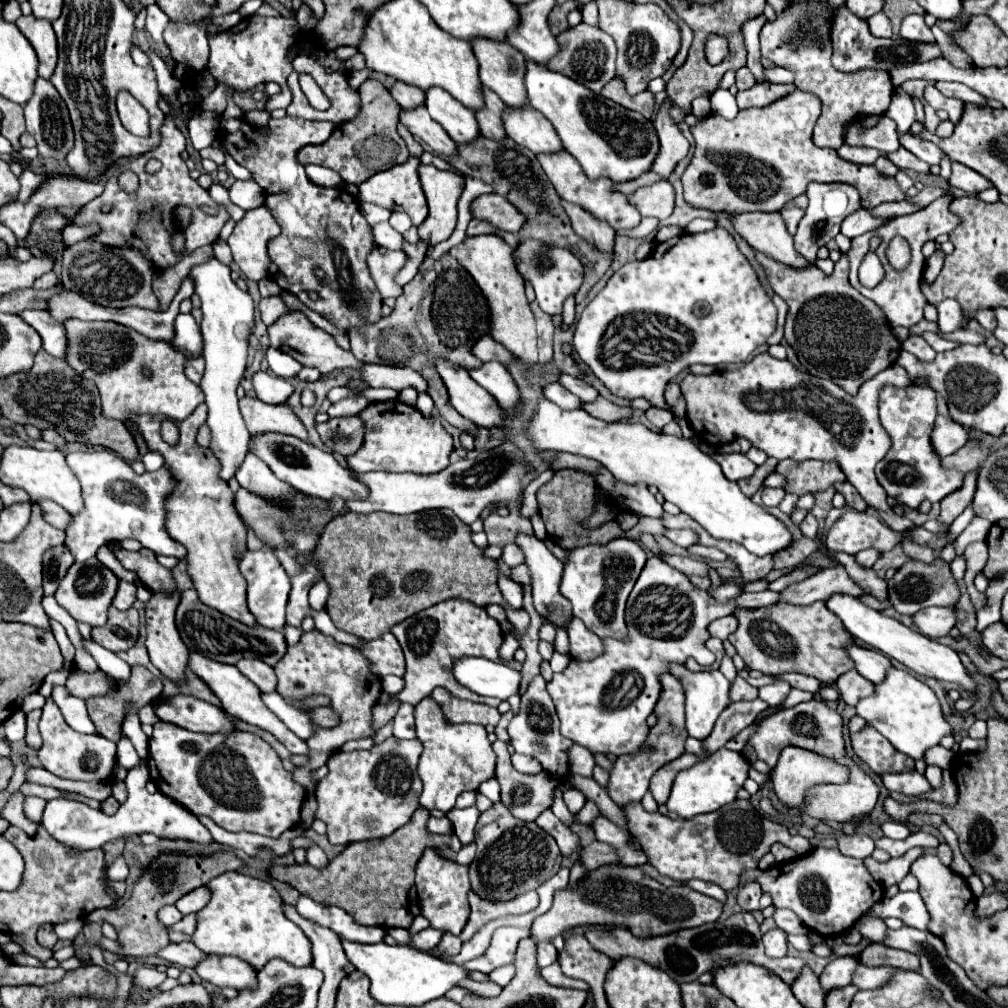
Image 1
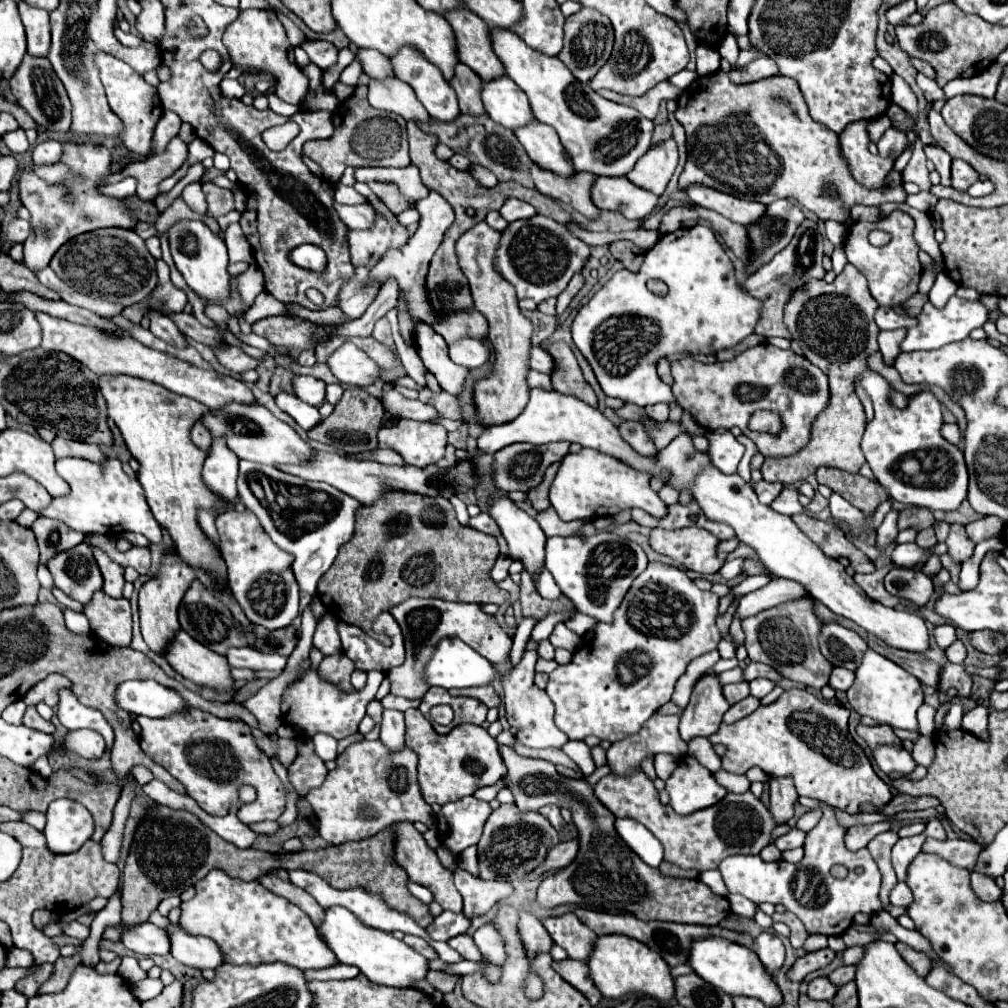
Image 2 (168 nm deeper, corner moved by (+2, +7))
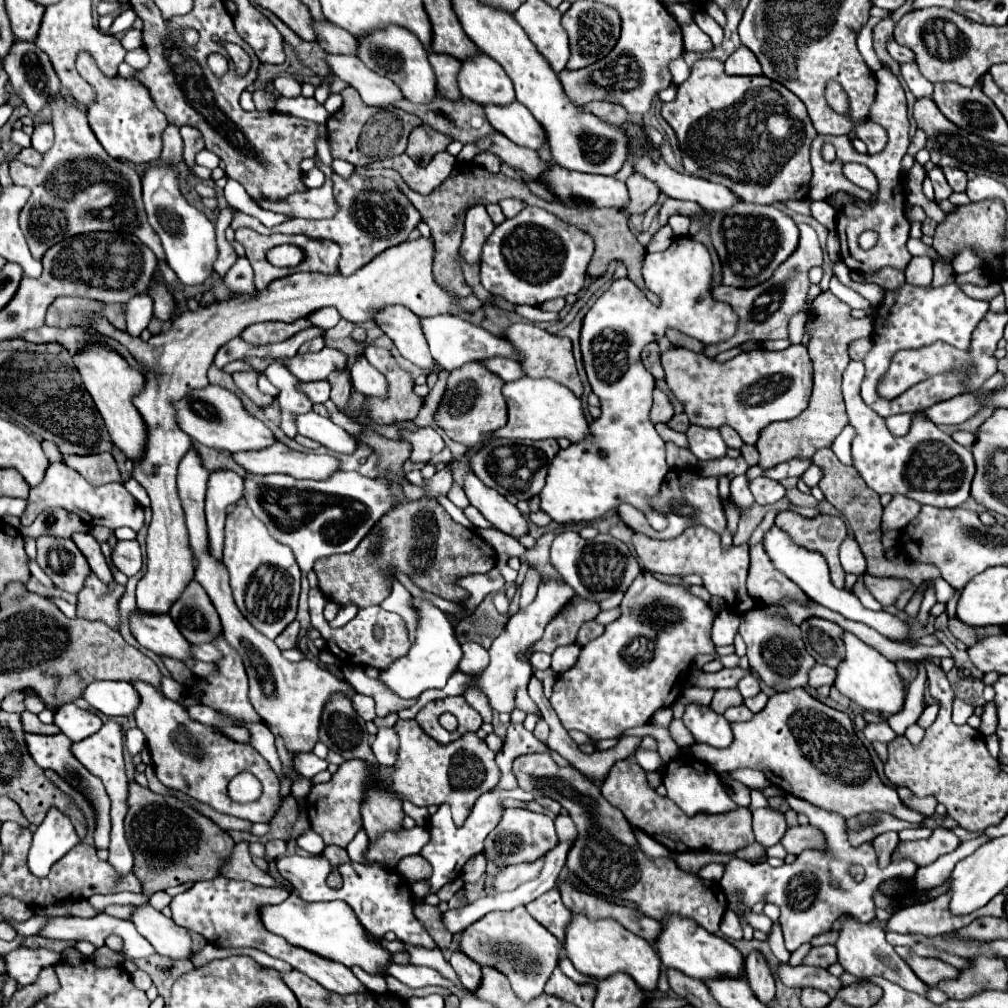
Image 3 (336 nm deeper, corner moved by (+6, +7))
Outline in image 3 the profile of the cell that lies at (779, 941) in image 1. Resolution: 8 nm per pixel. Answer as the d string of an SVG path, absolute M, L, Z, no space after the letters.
M754 949L746 957L746 979L754 991L754 995L762 1003L770 1003L774 999L774 973L766 961L766 957Z

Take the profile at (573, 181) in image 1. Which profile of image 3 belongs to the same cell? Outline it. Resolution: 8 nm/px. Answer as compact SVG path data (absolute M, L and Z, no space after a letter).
M514 101L506 107L486 105L484 111L486 111L490 125L498 133L502 133L510 141L514 141L516 145L538 151L546 143L546 133L542 129L542 125L532 117L532 113L522 103Z

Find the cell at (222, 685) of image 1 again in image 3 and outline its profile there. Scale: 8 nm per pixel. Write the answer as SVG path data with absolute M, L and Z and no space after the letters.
M134 611L130 629L138 643L160 657L172 657L176 661L186 661L190 657L190 643L178 633L178 627L170 615L142 615Z

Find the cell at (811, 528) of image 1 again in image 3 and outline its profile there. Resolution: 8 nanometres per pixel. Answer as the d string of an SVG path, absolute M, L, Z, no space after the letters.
M780 511L774 521L784 529L798 545L818 551L826 557L830 567L830 577L836 587L844 587L844 569L838 561L838 547L846 539L846 523L836 515L816 515L812 519L802 517L794 511Z

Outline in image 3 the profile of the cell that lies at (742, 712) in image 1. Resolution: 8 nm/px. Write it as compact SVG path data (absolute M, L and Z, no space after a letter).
M738 705L738 707L730 707L730 709L726 709L724 711L724 717L730 721L730 723L734 723L734 721L748 721L748 719L752 719L752 711L750 709L746 709L744 705Z

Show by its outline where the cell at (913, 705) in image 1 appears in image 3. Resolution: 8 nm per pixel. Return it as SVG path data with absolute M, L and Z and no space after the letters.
M844 633L846 643L846 659L838 665L838 677L836 677L836 689L846 695L850 701L854 701L862 711L872 713L890 713L896 715L904 707L904 681L896 671L896 665L888 661L882 653L872 649L870 645L862 643L856 635Z

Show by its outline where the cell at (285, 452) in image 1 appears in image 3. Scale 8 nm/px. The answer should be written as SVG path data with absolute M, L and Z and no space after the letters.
M208 385L204 389L192 391L188 397L176 403L176 411L180 429L188 433L194 441L212 449L226 449L230 453L238 453L238 451L266 449L278 443L272 429L264 421L250 415L236 393L218 385Z

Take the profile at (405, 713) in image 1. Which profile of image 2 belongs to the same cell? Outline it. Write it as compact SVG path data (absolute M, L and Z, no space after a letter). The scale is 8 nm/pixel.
M384 709L384 719L380 723L380 741L388 747L388 751L396 753L404 749L404 713L394 709Z

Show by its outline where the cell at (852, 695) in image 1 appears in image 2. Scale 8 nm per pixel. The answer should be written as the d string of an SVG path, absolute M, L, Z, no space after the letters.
M834 667L832 673L830 673L830 681L828 685L836 691L846 691L850 685L854 683L854 673L848 671L848 669L842 669L842 667Z

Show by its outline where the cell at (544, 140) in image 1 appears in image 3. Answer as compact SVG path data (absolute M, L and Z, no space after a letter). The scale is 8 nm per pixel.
M484 53L462 63L458 87L466 99L478 105L510 105L516 99L506 71Z

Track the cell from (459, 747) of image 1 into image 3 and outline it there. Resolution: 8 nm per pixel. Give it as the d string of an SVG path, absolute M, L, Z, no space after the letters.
M398 719L394 729L400 737L398 761L394 765L396 771L392 775L394 791L402 799L412 801L414 805L420 805L420 807L448 803L452 807L456 825L464 823L474 801L482 793L490 791L502 777L494 761L494 751L476 733L464 733L460 739L452 743L438 745L438 741L422 733L422 727L414 719L408 719L408 721Z

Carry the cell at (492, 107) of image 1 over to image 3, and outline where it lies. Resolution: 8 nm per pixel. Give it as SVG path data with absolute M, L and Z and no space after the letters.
M430 53L430 65L436 71L436 89L442 97L456 101L462 97L458 89L458 73L460 73L460 61L450 57L450 55L440 55L440 53Z

